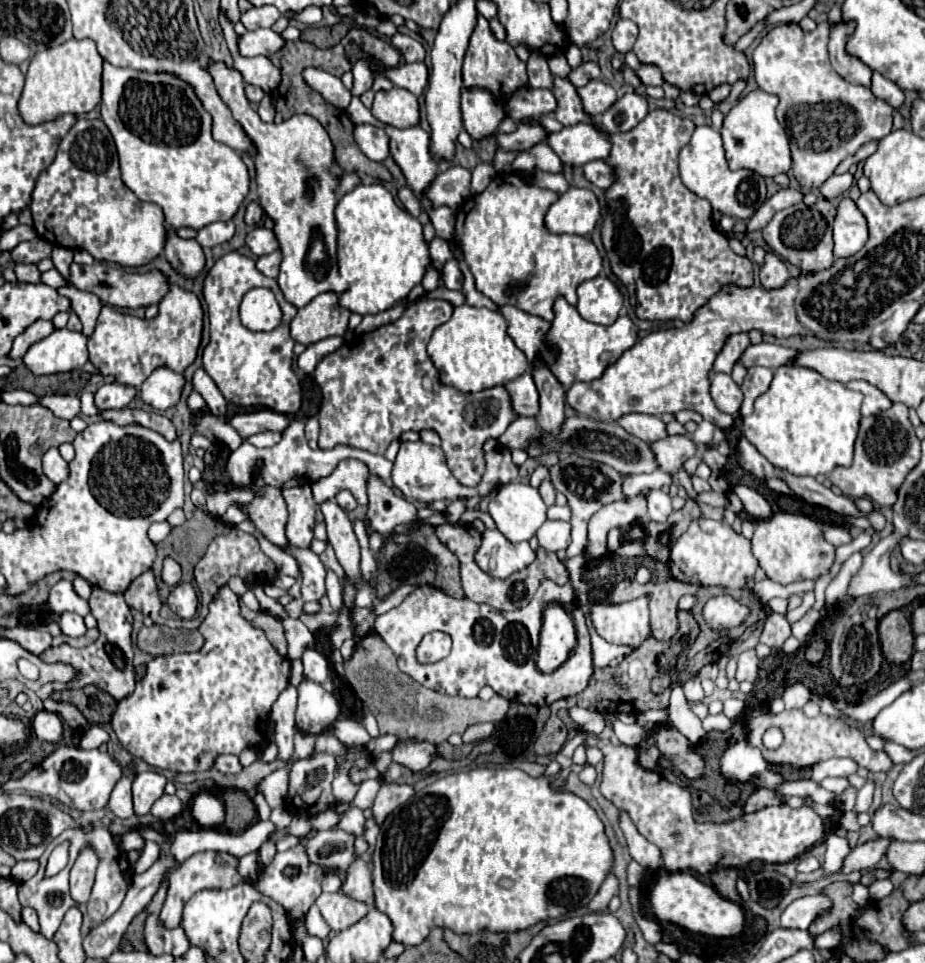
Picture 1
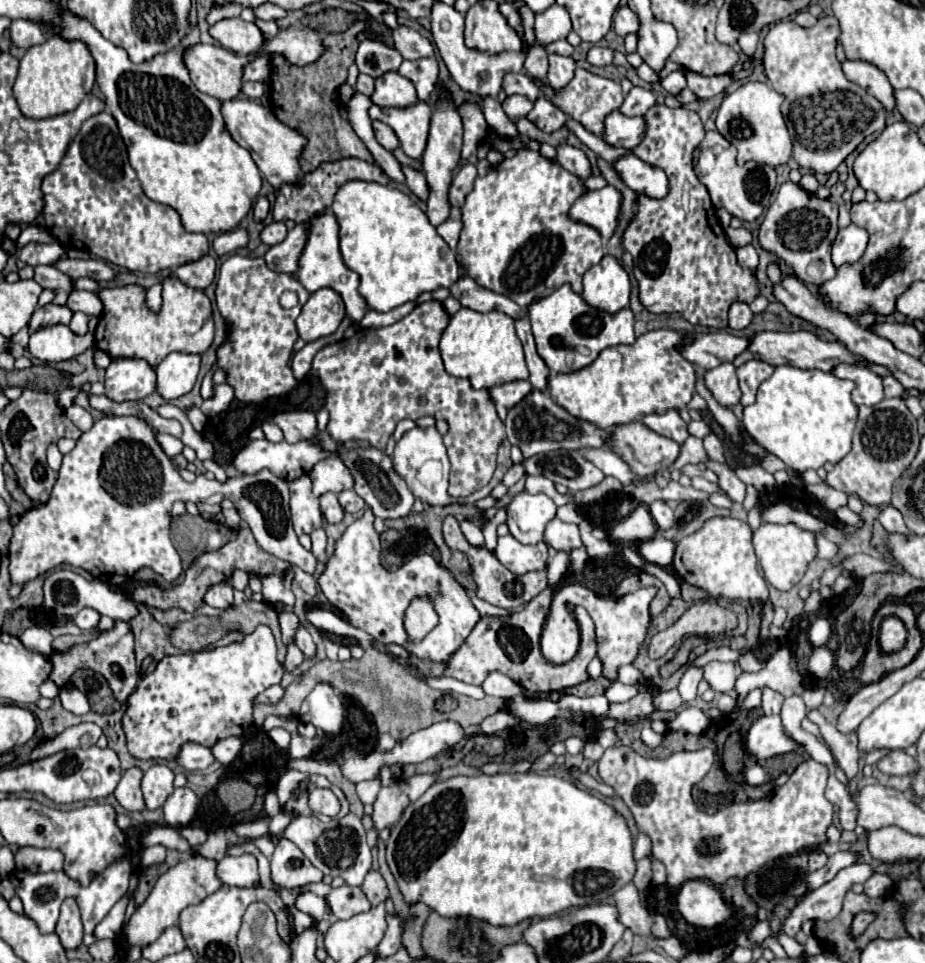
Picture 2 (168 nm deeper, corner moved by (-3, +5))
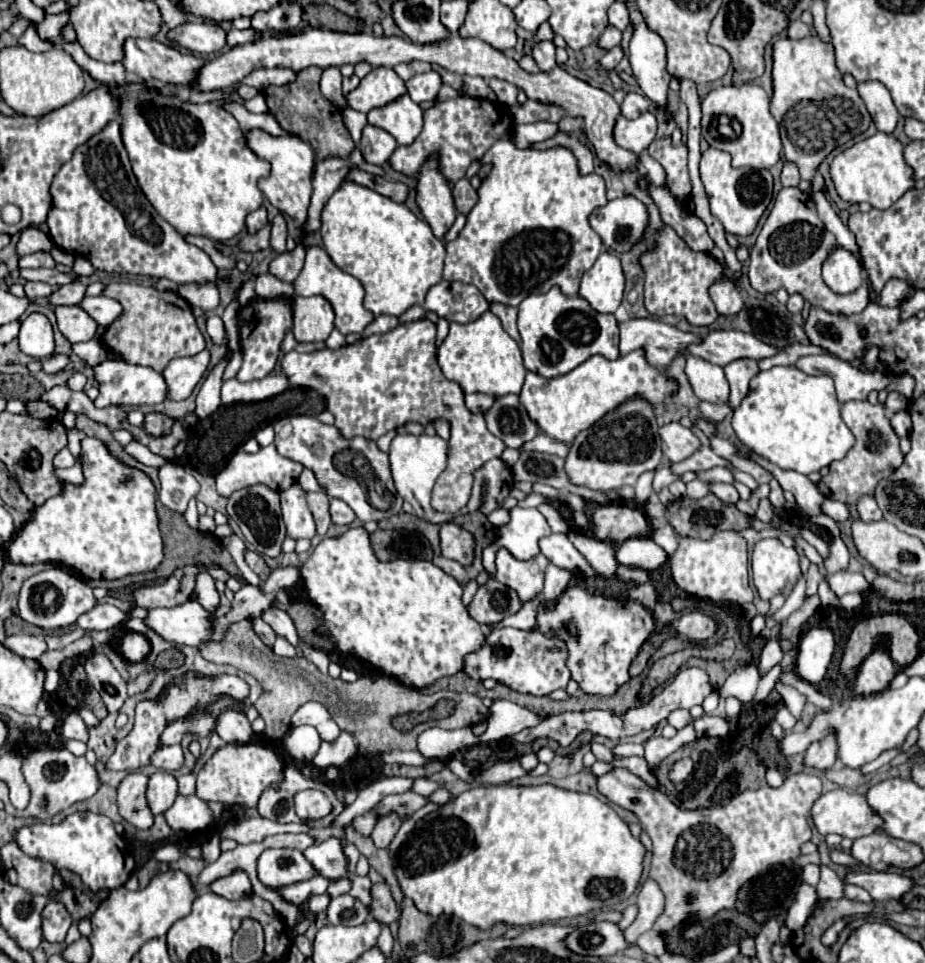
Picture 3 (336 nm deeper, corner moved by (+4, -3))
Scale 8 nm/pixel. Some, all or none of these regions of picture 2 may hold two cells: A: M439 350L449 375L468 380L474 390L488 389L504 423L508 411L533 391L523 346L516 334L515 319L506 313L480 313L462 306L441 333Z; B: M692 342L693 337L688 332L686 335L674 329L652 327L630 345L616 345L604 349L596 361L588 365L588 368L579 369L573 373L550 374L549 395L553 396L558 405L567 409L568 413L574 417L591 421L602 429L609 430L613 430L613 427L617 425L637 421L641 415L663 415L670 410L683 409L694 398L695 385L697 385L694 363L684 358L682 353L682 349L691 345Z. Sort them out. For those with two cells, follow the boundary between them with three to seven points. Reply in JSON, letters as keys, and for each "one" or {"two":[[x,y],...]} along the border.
{"A":{"two":[[528,380],[521,378],[509,380],[488,389]]},"B":"one"}

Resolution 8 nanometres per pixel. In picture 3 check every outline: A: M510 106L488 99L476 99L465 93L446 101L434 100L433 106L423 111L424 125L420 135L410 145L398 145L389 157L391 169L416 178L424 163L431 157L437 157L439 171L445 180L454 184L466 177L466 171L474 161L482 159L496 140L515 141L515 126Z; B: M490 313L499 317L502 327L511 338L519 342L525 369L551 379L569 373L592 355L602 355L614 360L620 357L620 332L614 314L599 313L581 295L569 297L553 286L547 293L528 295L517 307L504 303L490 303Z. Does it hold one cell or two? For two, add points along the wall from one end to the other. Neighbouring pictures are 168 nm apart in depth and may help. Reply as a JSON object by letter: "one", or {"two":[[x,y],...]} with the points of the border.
{"A":"one","B":{"two":[[516,307],[516,326],[520,337],[519,342]]}}

